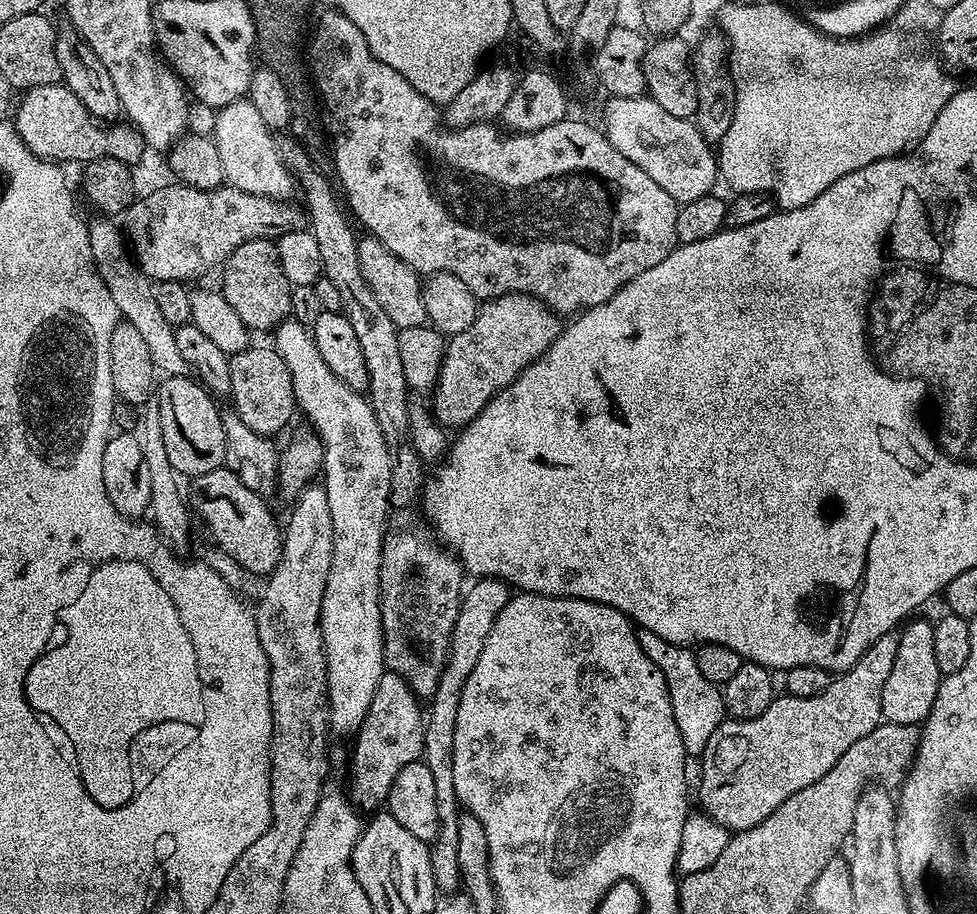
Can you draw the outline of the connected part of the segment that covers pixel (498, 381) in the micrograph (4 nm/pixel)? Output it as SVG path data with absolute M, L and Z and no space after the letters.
M515 292L483 301L474 322L466 330L451 333L444 346L440 376L431 393L430 411L445 430L459 430L468 424L504 388L544 355L562 331L561 317L537 296Z

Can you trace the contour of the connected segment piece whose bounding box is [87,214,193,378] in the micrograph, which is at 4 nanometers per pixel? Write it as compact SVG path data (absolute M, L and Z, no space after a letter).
M100 214L97 217L97 220L87 221L90 254L96 273L102 278L106 290L110 290L110 298L114 298L114 306L127 324L135 326L141 332L146 347L150 349L152 367L161 377L192 376L190 362L186 362L186 358L182 358L182 353L178 351L178 346L174 346L176 328L170 322L166 322L166 318L162 318L162 306L158 306L154 281L136 263L121 225L119 228L112 221L115 219L107 215Z

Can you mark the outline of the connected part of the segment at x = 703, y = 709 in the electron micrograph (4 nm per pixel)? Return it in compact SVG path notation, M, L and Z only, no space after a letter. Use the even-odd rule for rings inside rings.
M645 628L639 629L638 635L646 658L650 658L650 662L662 670L662 678L666 678L666 690L670 694L670 706L674 706L674 722L678 722L678 734L687 737L690 732L688 724L701 724L709 733L718 730L726 719L724 693L717 684L708 681L698 671L695 651L683 644L666 642L666 638L658 638L658 634Z

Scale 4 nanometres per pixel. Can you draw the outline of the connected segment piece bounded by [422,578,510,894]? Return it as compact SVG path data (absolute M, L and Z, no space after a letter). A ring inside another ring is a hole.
M480 578L467 585L458 610L458 622L454 622L448 661L442 670L442 678L438 680L438 690L434 690L426 706L422 759L426 766L430 766L430 775L434 777L434 806L438 806L438 834L435 840L431 841L428 853L436 891L440 894L455 894L461 891L458 870L458 818L462 805L456 799L454 790L454 726L458 726L458 702L462 702L466 678L470 678L470 670L474 670L474 665L482 654L482 646L486 646L486 638L490 638L490 629L494 626L498 614L502 614L502 606L506 606L509 598L509 585L502 580Z

